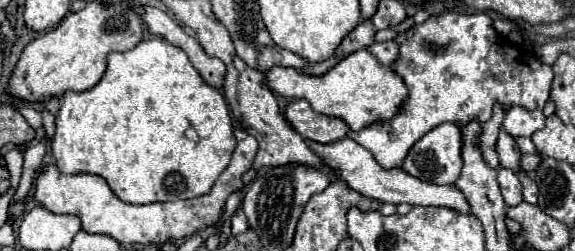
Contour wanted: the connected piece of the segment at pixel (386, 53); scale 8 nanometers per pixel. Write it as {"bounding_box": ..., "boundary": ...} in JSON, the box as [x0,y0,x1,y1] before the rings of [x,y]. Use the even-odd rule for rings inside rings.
{"bounding_box":[367,42,399,66],"boundary":[[[373,42],[371,46],[367,46],[367,52],[371,52],[383,66],[389,66],[399,56],[399,48],[395,42]]]}

